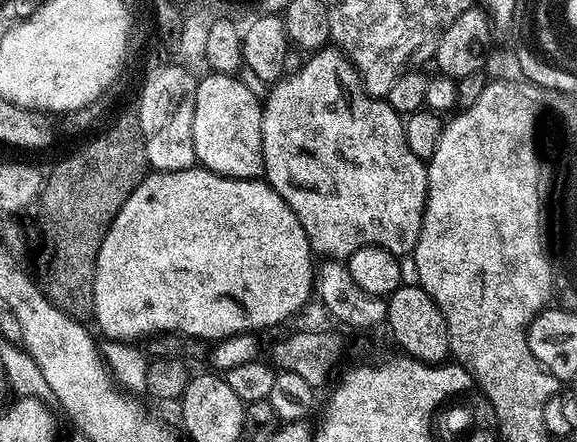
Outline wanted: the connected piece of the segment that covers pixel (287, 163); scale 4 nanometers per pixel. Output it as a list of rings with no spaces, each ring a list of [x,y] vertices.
[[[324,47],[314,50],[308,57],[311,58],[296,73],[288,72],[282,79],[274,82],[270,86],[271,94],[262,102],[263,172],[267,184],[277,191],[277,195],[281,195],[281,199],[285,199],[285,203],[289,203],[293,215],[301,219],[301,227],[305,227],[305,235],[309,239],[312,250],[320,258],[346,259],[353,255],[353,251],[366,245],[380,245],[396,255],[414,254],[415,244],[421,235],[423,212],[427,206],[427,166],[424,158],[413,155],[413,151],[409,151],[409,143],[405,143],[404,118],[387,100],[368,93],[363,80],[359,78],[359,70],[342,48]]]

